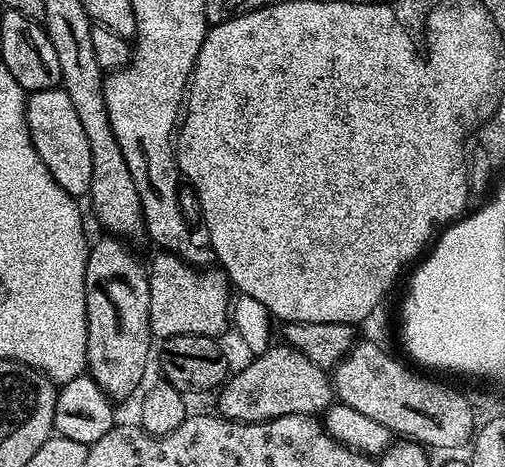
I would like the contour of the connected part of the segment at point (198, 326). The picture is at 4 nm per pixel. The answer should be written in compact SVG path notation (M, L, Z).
M156 253L152 259L152 267L147 272L150 285L150 329L157 340L163 341L179 335L210 335L219 337L230 327L230 283L219 270L208 271L203 275L203 270L189 265L176 255Z

